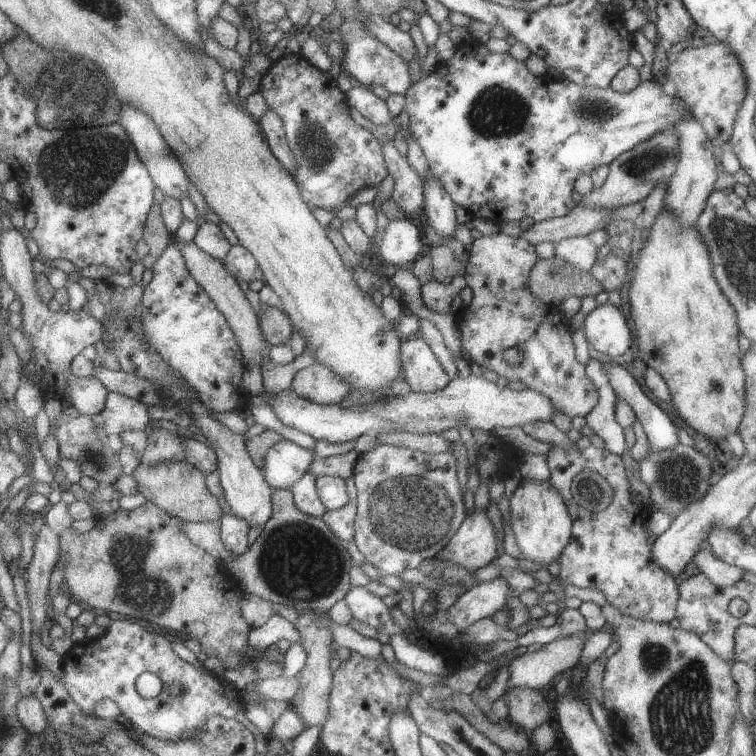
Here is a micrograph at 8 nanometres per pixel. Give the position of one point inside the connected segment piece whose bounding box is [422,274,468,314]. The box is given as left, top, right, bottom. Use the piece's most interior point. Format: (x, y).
(438, 297)

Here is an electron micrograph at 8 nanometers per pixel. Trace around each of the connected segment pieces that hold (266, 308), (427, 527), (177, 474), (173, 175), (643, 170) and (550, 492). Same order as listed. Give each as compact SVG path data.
M260 302L258 318L264 337L272 347L289 344L288 340L293 336L294 322L281 307Z
M384 444L359 455L351 478L354 478L357 488L357 547L367 564L385 574L398 575L409 568L419 568L427 559L437 559L468 518L457 476L457 458L450 452L432 455L417 449Z
M187 460L163 461L156 465L139 464L133 475L139 483L139 491L147 500L153 501L173 516L180 516L184 521L221 521L225 515L219 500L207 488L204 473Z
M123 105L120 122L132 136L133 142L137 145L137 150L140 152L141 160L149 169L153 180L156 182L164 196L181 198L189 192L188 173L181 166L179 158L175 156L175 152L169 148L169 144L165 142L164 136L159 132L159 127L147 114L143 111L135 110L131 105Z
M670 130L653 133L647 140L637 143L633 148L618 154L608 165L606 181L599 189L581 196L577 205L594 207L618 207L645 199L657 184L668 184L675 172L678 161L678 136Z
M521 478L508 500L508 512L516 545L523 558L537 562L546 568L552 560L558 560L560 552L569 542L572 528L565 500L549 481Z

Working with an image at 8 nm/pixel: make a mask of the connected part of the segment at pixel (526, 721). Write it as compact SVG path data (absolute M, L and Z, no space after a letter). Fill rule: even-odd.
M510 687L505 691L505 701L508 708L507 720L528 733L540 724L547 723L549 713L553 712L536 690Z

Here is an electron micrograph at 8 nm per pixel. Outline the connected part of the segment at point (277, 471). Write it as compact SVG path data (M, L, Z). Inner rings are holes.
M284 439L270 448L266 456L265 478L273 489L289 489L308 472L315 460L313 450Z

